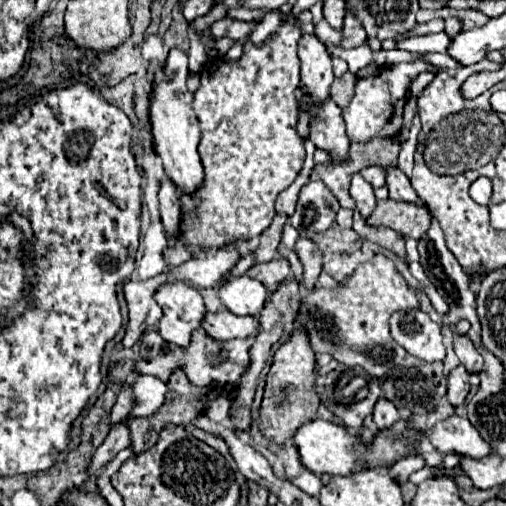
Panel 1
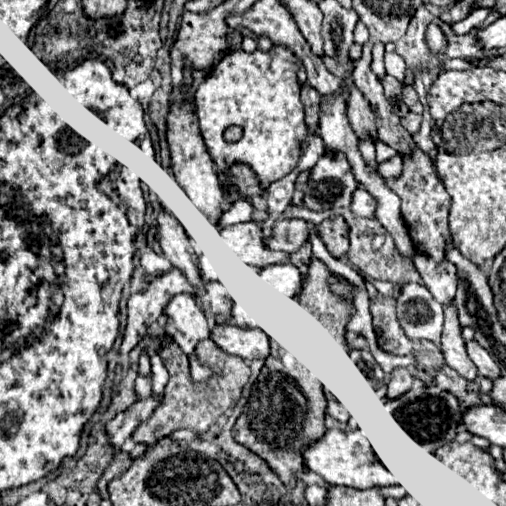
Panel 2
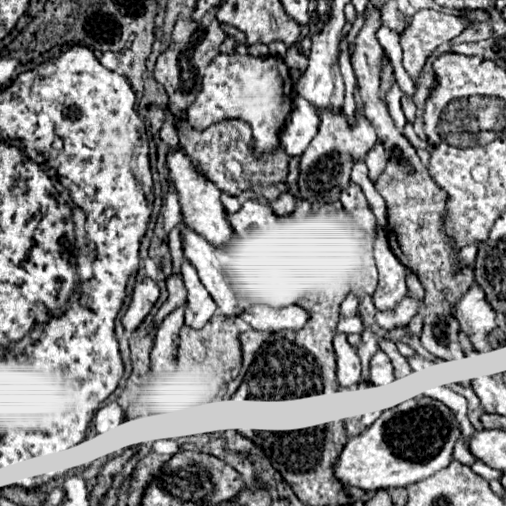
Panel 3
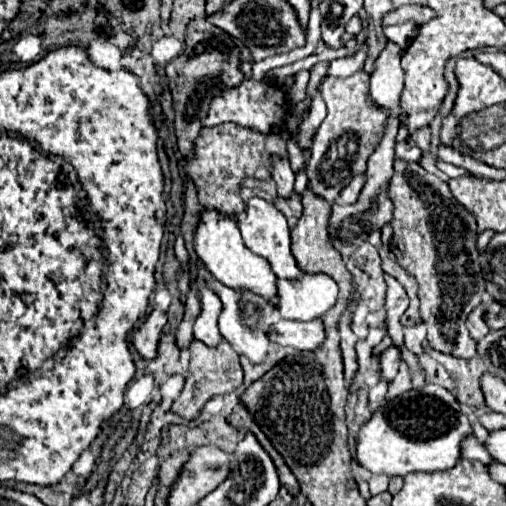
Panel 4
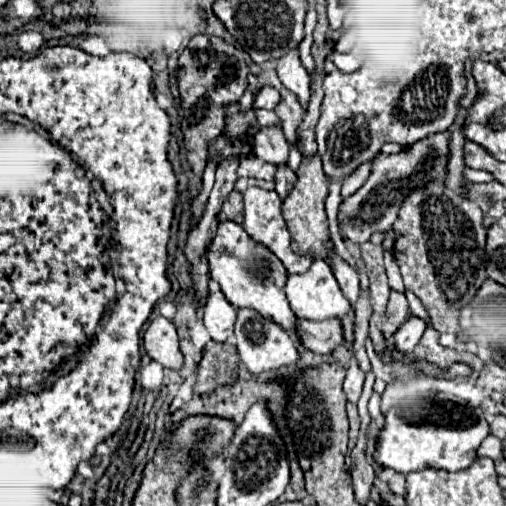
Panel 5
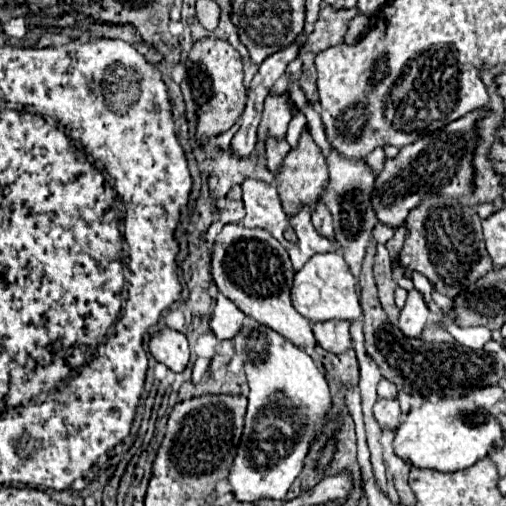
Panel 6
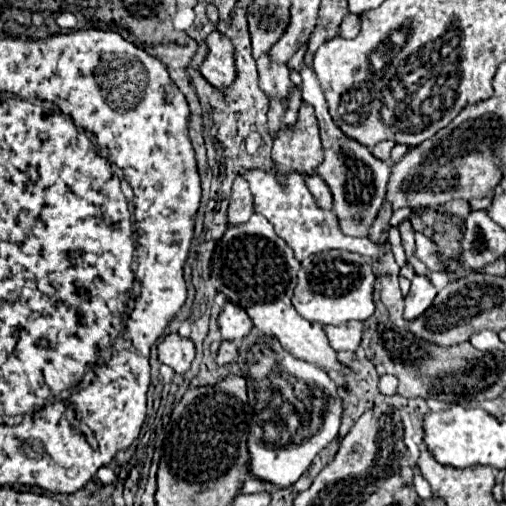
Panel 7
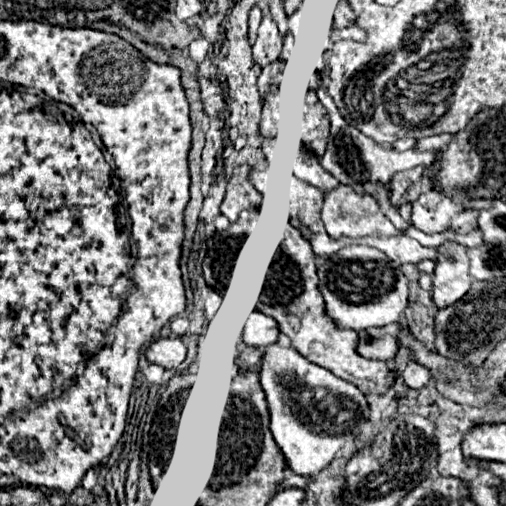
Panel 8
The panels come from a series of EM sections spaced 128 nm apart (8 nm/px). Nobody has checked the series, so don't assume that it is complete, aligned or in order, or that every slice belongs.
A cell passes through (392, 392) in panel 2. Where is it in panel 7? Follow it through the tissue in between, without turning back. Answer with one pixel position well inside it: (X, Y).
(423, 292)

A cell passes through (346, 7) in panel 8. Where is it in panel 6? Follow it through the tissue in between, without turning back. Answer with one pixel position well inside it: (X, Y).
(329, 30)

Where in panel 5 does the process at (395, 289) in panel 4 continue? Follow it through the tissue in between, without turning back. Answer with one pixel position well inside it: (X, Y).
(393, 271)

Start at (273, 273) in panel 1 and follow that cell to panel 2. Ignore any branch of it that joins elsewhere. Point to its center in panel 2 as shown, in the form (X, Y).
(288, 233)

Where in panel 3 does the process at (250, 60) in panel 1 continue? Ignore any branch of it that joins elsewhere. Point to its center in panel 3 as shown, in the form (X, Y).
(234, 85)

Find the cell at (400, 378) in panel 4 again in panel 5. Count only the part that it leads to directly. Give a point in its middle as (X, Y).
(393, 396)

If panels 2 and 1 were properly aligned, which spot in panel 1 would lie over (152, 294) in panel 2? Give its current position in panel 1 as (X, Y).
(157, 288)

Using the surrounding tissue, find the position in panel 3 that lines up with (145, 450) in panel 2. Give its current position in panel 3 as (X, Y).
(157, 449)

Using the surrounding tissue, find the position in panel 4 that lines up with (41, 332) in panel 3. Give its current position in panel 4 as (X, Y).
(46, 349)

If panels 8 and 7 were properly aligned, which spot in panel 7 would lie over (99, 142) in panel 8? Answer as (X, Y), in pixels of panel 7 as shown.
(109, 145)

